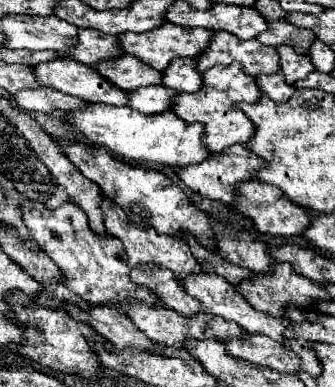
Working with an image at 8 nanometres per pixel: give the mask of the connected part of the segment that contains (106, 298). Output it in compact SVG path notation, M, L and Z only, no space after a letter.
M24 201L20 205L22 217L26 227L30 229L34 241L40 245L42 251L60 267L64 273L64 285L86 299L92 307L98 305L122 305L124 299L146 299L148 305L162 305L162 301L148 289L136 285L128 277L128 261L122 247L122 241L116 237L100 237L94 235L88 227L88 217L82 213L82 209L68 201L60 205L58 209L50 211L42 203L36 201Z

